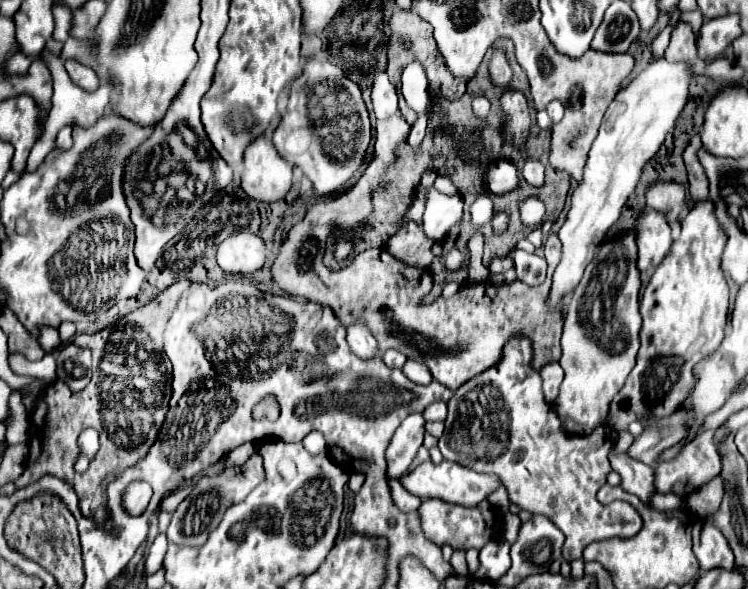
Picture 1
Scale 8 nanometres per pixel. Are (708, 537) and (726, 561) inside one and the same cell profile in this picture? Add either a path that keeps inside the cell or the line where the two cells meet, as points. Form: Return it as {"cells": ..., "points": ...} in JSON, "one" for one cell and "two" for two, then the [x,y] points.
{"cells":"one","points":[[715,534],[728,559]]}

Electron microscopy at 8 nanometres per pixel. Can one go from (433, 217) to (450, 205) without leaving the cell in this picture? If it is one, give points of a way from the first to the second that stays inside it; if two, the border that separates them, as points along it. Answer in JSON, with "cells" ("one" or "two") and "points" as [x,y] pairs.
{"cells":"one","points":[[441,211]]}

